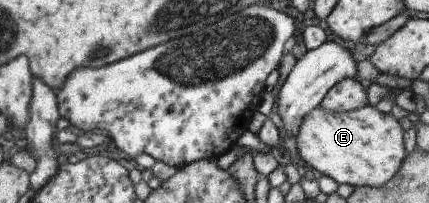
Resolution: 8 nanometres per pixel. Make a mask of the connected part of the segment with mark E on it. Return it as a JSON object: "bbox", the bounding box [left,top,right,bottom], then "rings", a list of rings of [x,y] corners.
{"bbox":[295,105,405,187],"rings":[[[367,105],[348,112],[332,112],[319,106],[301,118],[296,129],[295,149],[306,166],[330,177],[338,185],[375,187],[389,181],[399,169],[405,151],[397,120]]]}

